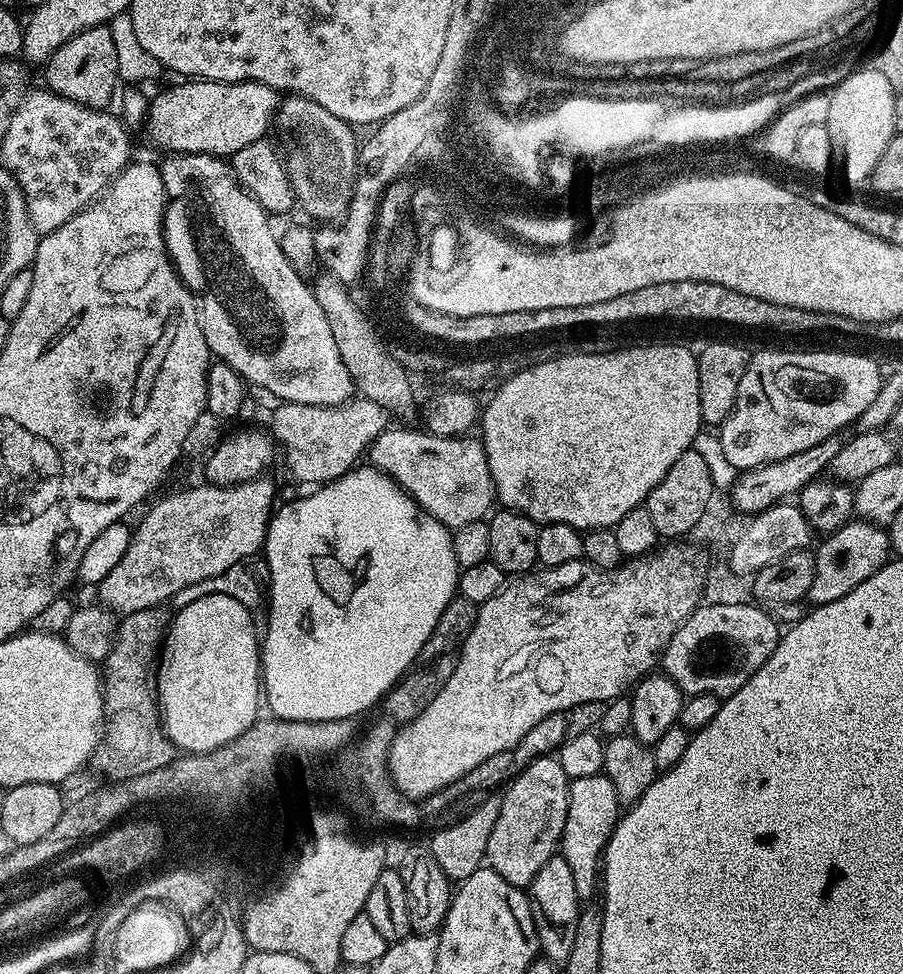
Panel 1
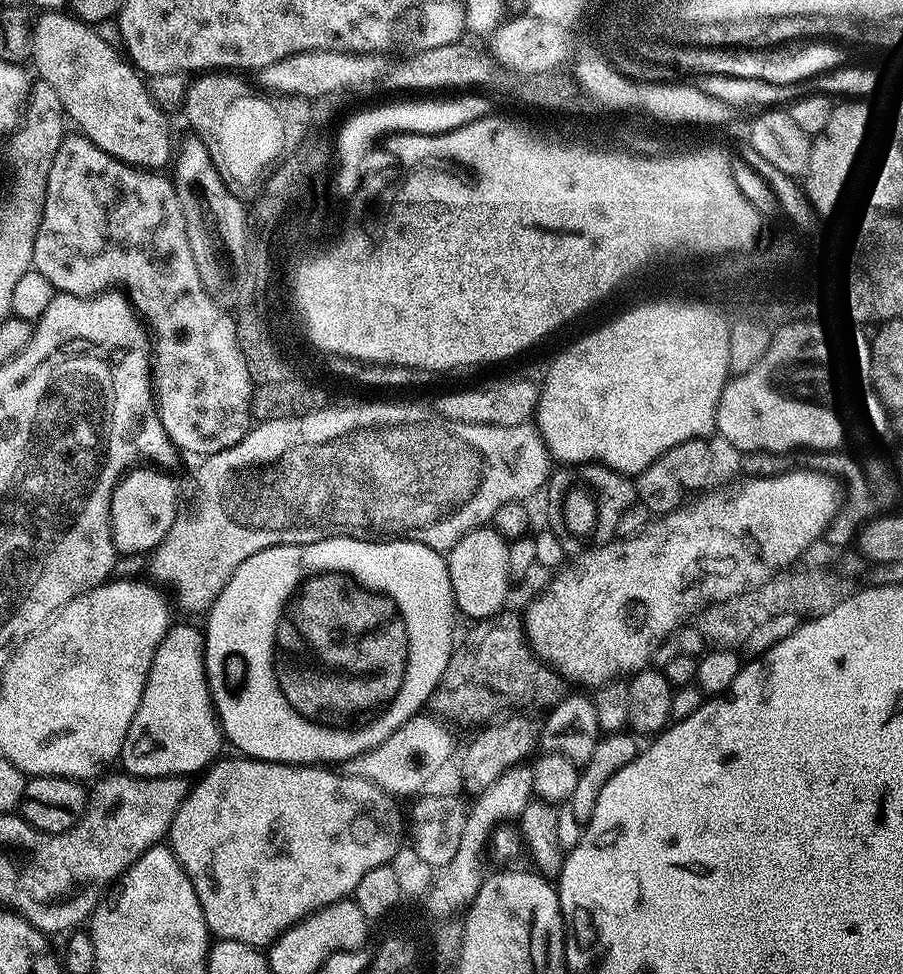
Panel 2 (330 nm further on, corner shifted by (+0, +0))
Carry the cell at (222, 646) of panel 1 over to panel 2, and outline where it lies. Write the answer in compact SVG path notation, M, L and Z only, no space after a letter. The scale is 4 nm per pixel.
M173 623L154 654L154 662L150 666L150 674L142 690L140 705L134 714L134 722L130 722L130 730L118 757L119 763L124 763L123 771L130 776L187 777L188 772L203 773L204 769L221 755L220 740L222 744L220 725L204 673L204 633L197 625L195 628L192 624Z

